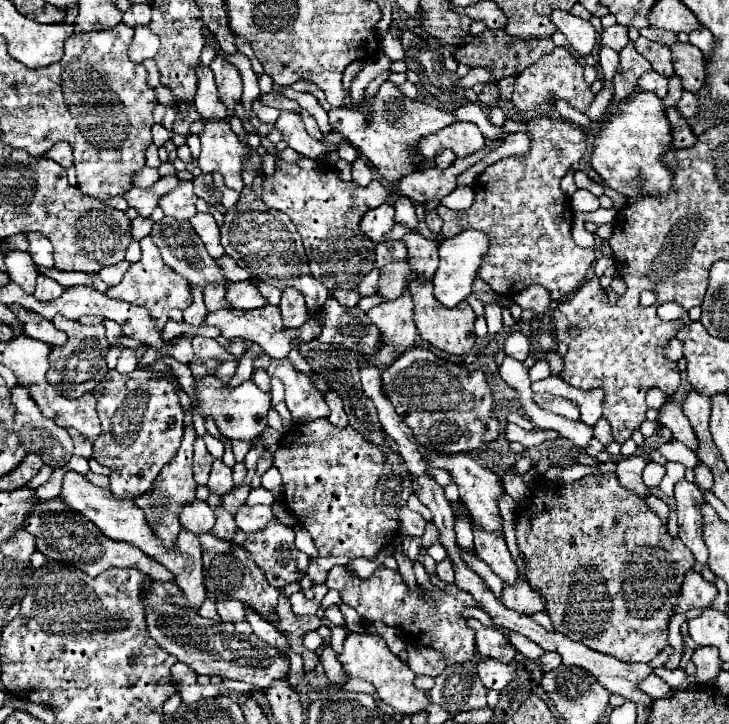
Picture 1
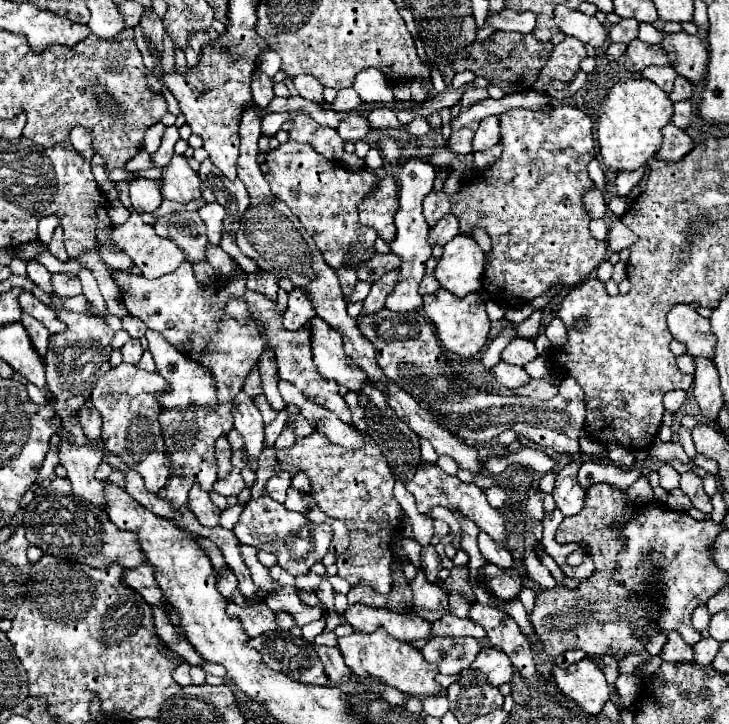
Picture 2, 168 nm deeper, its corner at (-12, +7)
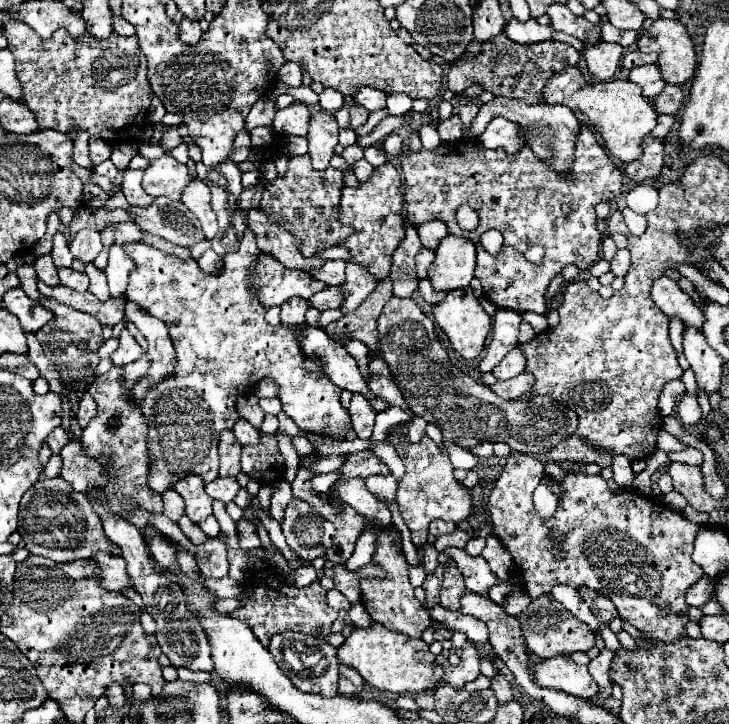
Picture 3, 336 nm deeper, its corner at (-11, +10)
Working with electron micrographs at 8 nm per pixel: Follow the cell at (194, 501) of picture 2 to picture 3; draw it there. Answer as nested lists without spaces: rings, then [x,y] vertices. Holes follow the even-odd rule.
[[[199,476],[183,478],[183,480],[175,482],[175,486],[173,486],[173,490],[177,490],[183,496],[183,500],[185,500],[185,514],[195,524],[213,514],[211,512],[213,498],[207,498],[203,486],[205,486],[205,482]]]

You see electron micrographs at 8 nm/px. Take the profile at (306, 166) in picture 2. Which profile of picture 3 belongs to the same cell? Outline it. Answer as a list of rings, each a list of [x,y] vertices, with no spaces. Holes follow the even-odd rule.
[[[309,154],[291,156],[285,176],[277,178],[277,182],[273,182],[273,184],[267,184],[265,192],[263,192],[263,184],[243,190],[239,200],[241,200],[245,214],[249,208],[259,206],[259,200],[261,200],[261,208],[267,214],[275,214],[277,218],[281,218],[285,222],[285,228],[297,236],[297,240],[301,242],[299,250],[303,252],[303,256],[313,256],[321,250],[327,250],[327,248],[343,242],[347,236],[355,234],[355,230],[351,230],[351,226],[339,222],[339,206],[341,206],[339,202],[341,202],[341,190],[345,186],[343,178],[345,178],[345,172],[335,170],[331,166],[327,170],[315,172],[315,168],[311,166]],[[313,180],[315,180],[315,184],[313,184]],[[313,186],[315,186],[315,190],[313,190]],[[261,192],[263,192],[263,198],[261,198]]]

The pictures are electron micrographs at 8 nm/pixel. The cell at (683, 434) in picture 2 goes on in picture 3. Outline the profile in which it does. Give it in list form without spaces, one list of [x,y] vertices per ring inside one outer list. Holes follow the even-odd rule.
[[[685,394],[677,406],[677,414],[679,414],[679,420],[685,428],[693,426],[699,422],[701,418],[701,408],[697,404],[697,398],[693,394]]]

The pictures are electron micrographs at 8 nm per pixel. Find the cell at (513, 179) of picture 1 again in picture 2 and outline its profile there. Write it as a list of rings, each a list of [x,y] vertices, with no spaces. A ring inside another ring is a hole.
[[[562,105],[562,107],[552,107],[550,113],[546,111],[530,111],[530,109],[510,109],[506,113],[500,115],[500,125],[502,125],[502,155],[500,159],[478,171],[478,169],[472,169],[466,177],[466,183],[462,185],[462,189],[454,195],[448,195],[448,193],[428,193],[428,197],[424,197],[424,219],[430,227],[434,227],[444,215],[448,213],[454,213],[458,223],[460,223],[460,233],[462,235],[472,235],[472,227],[480,227],[484,229],[490,239],[492,239],[492,255],[488,257],[486,261],[486,269],[484,269],[484,277],[482,277],[482,289],[490,295],[490,299],[494,303],[500,303],[502,307],[520,307],[520,303],[528,303],[540,295],[544,295],[554,283],[564,283],[568,287],[576,285],[576,283],[582,283],[586,281],[594,269],[598,269],[598,265],[606,259],[606,243],[604,241],[598,241],[590,235],[588,231],[588,223],[590,223],[590,215],[586,213],[584,209],[584,203],[582,203],[582,197],[586,191],[590,191],[590,185],[594,185],[594,181],[588,177],[588,163],[596,157],[596,145],[594,145],[594,127],[592,127],[592,119],[582,113],[580,109],[576,107],[568,107],[568,105]]]

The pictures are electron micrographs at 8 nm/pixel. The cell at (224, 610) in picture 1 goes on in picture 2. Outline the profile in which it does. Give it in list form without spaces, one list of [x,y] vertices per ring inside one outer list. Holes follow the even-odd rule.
[[[226,569],[222,575],[216,577],[216,587],[218,587],[218,591],[220,591],[226,599],[230,599],[232,591],[238,587],[238,581],[236,581],[234,573],[232,573],[230,569]]]

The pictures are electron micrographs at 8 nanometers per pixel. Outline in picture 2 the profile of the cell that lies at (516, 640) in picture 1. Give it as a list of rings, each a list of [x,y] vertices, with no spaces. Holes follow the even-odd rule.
[[[518,597],[512,599],[512,601],[508,601],[508,603],[504,605],[504,611],[520,625],[520,629],[524,631],[526,637],[530,637],[530,639],[536,637],[536,633],[534,633],[534,629],[532,629],[532,625],[530,625],[528,613],[526,613],[526,609],[524,609],[524,605],[522,605],[522,601],[520,601]]]

